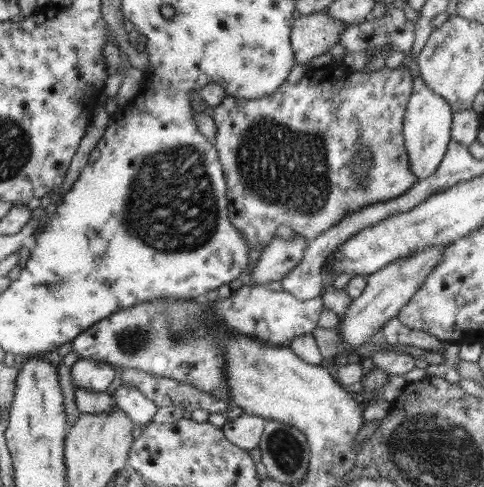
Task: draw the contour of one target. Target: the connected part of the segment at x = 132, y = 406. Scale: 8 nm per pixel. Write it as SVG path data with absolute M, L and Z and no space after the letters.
M124 384L116 388L112 398L115 400L117 407L120 408L122 412L125 412L134 424L147 425L148 422L151 423L153 421L153 416L159 409L156 403L151 401L141 390L130 386L127 387Z

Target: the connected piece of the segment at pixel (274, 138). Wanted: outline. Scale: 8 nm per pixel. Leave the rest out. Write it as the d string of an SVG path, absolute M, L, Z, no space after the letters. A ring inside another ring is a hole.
M328 66L328 67L322 67L322 68L318 68L318 69L310 69L310 70L309 70L309 71L308 71L308 72L307 72L307 73L305 73L305 75L304 75L304 76L303 76L303 77L302 77L302 79L301 79L301 80L300 80L300 81L298 81L298 82L296 82L296 83L290 83L290 82L289 82L289 81L287 81L287 80L286 80L286 81L284 81L284 82L283 82L283 83L282 83L282 84L281 84L281 85L280 85L280 86L279 86L279 87L278 87L278 88L277 88L277 89L276 89L276 90L275 90L275 91L274 91L274 92L273 92L273 93L272 93L272 94L269 94L269 95L268 95L268 96L265 96L265 97L262 97L262 98L254 98L254 99L244 99L244 98L238 98L238 97L236 97L236 96L232 96L232 95L225 95L225 97L224 97L224 100L223 100L223 101L222 101L222 102L220 102L220 103L218 103L218 104L217 104L217 105L216 105L216 106L215 106L215 107L214 107L214 117L213 117L213 122L214 122L214 123L215 123L215 126L216 126L216 129L217 129L217 131L216 131L216 138L215 138L215 141L214 141L214 142L213 142L213 145L214 145L214 146L215 146L215 147L216 147L216 150L217 150L217 151L218 151L218 156L219 156L219 161L220 161L220 164L221 164L221 165L222 165L222 170L223 170L223 173L224 173L224 178L225 178L225 181L226 181L226 186L228 186L228 192L226 192L226 196L228 196L228 218L230 218L230 222L231 222L231 223L232 223L232 224L233 224L233 225L234 225L234 226L235 226L235 227L236 227L236 228L237 228L237 229L238 229L238 230L239 230L239 231L240 231L240 232L241 232L241 234L243 234L243 237L244 237L244 238L245 238L245 239L246 239L246 240L247 240L247 243L248 243L248 244L249 244L249 247L250 247L250 248L252 248L252 249L253 249L253 248L256 248L256 246L266 246L266 245L267 245L267 244L268 244L268 243L269 243L269 242L270 242L270 241L271 241L271 240L272 240L272 239L273 239L273 238L275 238L275 234L274 234L274 232L276 232L276 228L278 228L278 226L282 226L282 225L286 225L286 226L289 226L289 227L290 227L290 228L292 228L292 230L294 230L294 232L295 232L295 233L296 233L296 234L299 234L299 235L300 235L300 236L303 236L303 238L305 238L305 240L308 240L308 241L310 241L310 240L311 240L311 239L314 239L314 238L316 238L316 237L317 237L317 236L320 236L320 235L321 235L321 234L322 234L322 233L323 233L323 232L326 232L326 231L327 231L327 230L328 230L328 229L329 229L329 228L332 228L332 227L333 227L333 226L336 226L336 225L337 225L337 224L338 224L338 223L339 223L339 222L340 222L340 221L341 221L341 220L342 220L342 219L343 219L343 218L344 218L344 217L345 217L345 216L346 216L346 215L348 215L348 214L350 214L350 213L352 213L352 212L354 212L354 213L355 213L355 212L356 212L356 211L357 211L357 210L360 210L360 209L361 209L361 208L364 208L364 207L365 207L365 206L366 206L366 205L368 205L368 204L374 204L374 203L375 203L375 202L382 202L382 201L384 201L384 200L390 200L390 199L391 199L391 198L394 198L394 197L397 197L397 196L400 196L400 195L401 195L401 194L404 194L404 192L406 192L406 191L407 191L407 190L408 190L408 189L409 189L409 188L410 188L410 187L411 187L411 186L412 186L412 185L413 185L413 184L414 184L414 183L415 183L415 182L416 182L416 181L418 181L418 180L417 180L417 176L416 176L416 175L415 175L415 174L412 174L412 171L411 171L411 170L410 170L410 169L409 169L409 160L408 160L408 155L407 155L407 150L406 150L406 149L405 149L405 142L404 142L404 137L403 137L403 122L404 122L404 120L403 120L403 118L404 118L404 114L406 114L406 110L407 110L407 104L408 104L408 101L409 101L409 98L410 98L410 95L411 95L411 94L412 94L412 91L413 91L413 78L412 78L412 75L411 75L411 74L410 74L410 71L409 71L409 69L408 69L408 68L407 68L407 67L404 67L404 66L402 66L402 67L400 67L400 68L398 68L398 69L391 69L391 68L388 68L388 67L384 67L384 68L380 68L380 70L377 70L377 71L371 71L371 72L361 72L361 71L351 71L351 72L348 72L348 73L345 73L345 74L344 74L344 75L342 75L342 72L340 72L340 68L338 68L338 66L336 66L336 68L333 68L333 67L332 67L332 66ZM361 146L365 146L365 147L366 147L366 148L369 148L369 149L370 149L370 150L371 150L371 151L372 151L372 162L371 162L371 164L370 164L370 166L368 166L368 168L366 168L366 171L365 171L365 172L364 172L364 175L363 175L363 176L364 176L364 177L363 177L363 178L362 178L362 179L359 179L359 175L358 175L358 174L359 174L359 170L358 170L358 171L357 171L357 169L356 169L356 168L355 168L355 166L354 166L354 172L353 172L353 166L352 166L352 165L351 165L351 164L353 164L353 162L355 162L355 154L356 154L356 153L357 153L357 152L358 152L358 151L359 151L359 148L361 148Z

